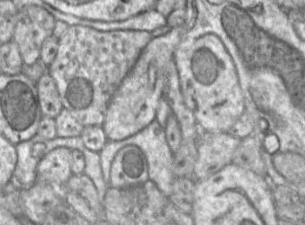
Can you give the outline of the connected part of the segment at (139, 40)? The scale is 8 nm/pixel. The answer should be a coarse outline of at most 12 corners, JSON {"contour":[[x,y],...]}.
{"contour":[[69,26],[47,71],[64,109],[102,126],[152,39]]}

